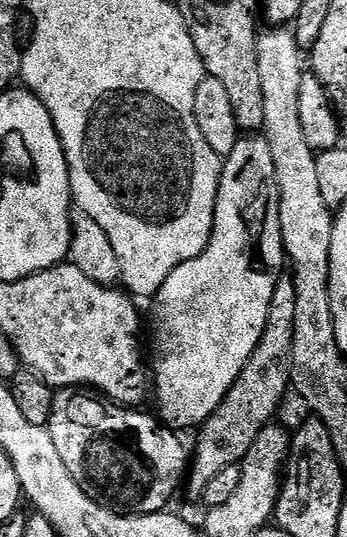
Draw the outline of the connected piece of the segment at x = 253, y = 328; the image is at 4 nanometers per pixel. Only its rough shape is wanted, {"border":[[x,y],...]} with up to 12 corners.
{"border":[[270,144],[220,167],[206,248],[151,303],[177,432],[224,403],[286,270]]}

